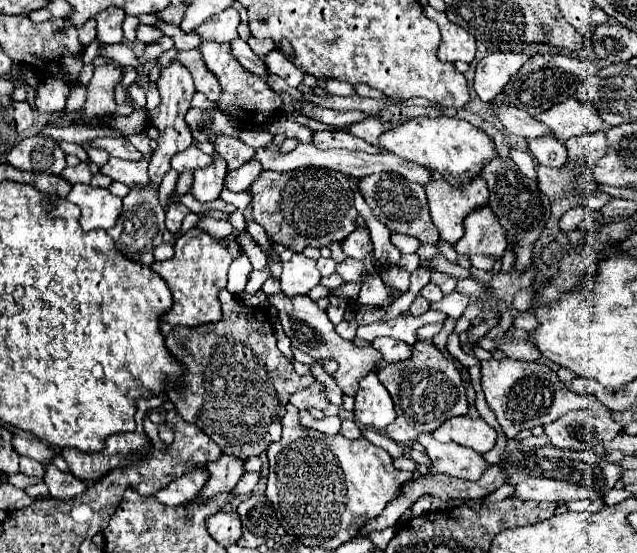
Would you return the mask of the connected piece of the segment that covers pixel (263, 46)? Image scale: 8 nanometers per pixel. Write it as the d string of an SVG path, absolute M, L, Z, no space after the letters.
M256 37L248 39L248 45L250 45L250 47L252 47L252 51L254 51L254 53L258 53L262 59L264 59L264 55L266 55L268 51L272 51L272 49L274 49L274 41L256 39Z

